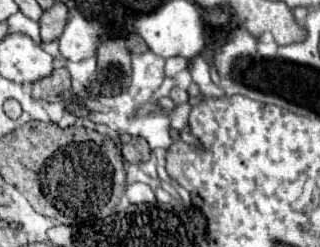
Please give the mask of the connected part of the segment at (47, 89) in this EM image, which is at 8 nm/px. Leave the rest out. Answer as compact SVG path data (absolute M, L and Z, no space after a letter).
M67 67L53 69L51 75L47 75L47 77L33 83L33 95L39 97L39 99L59 95L59 93L63 93L67 89L71 89L71 75L69 75Z

